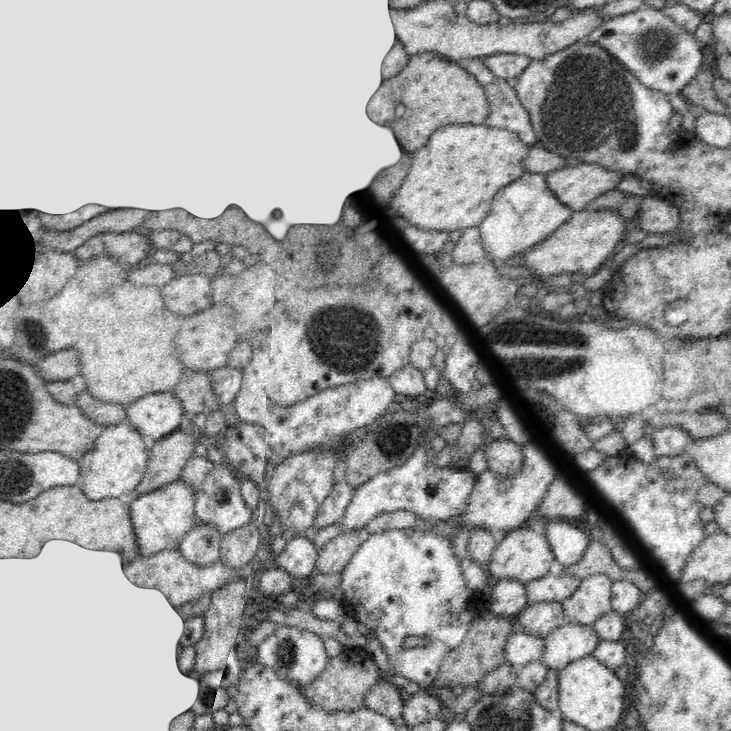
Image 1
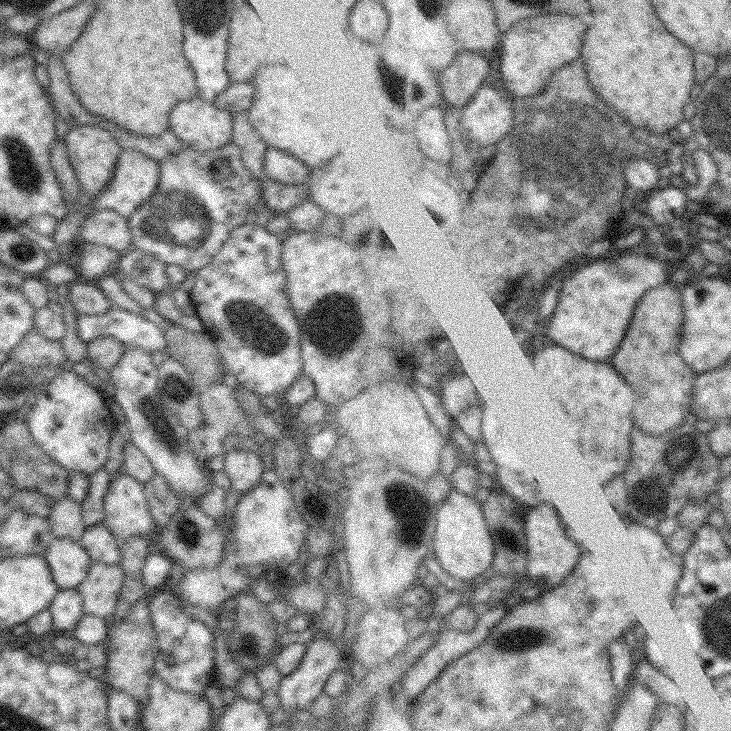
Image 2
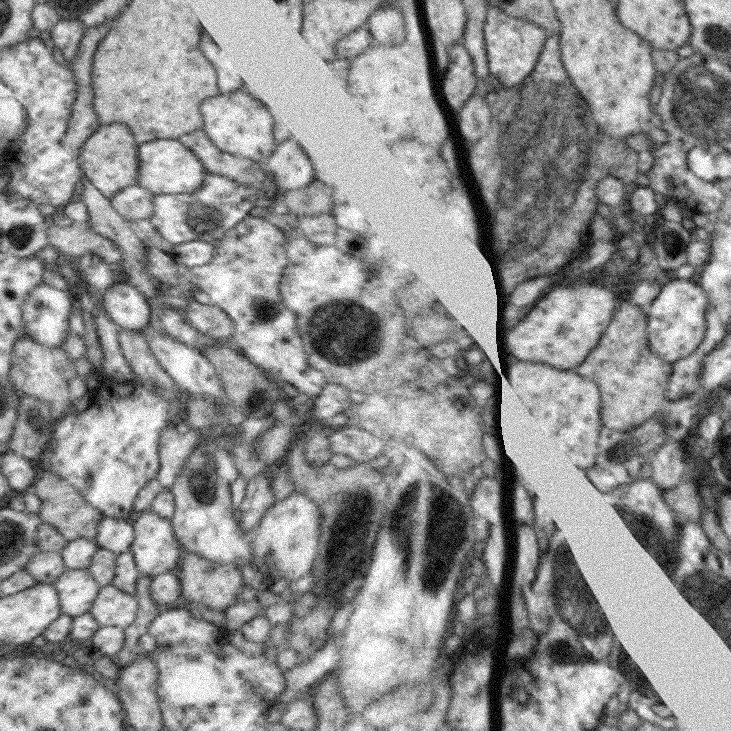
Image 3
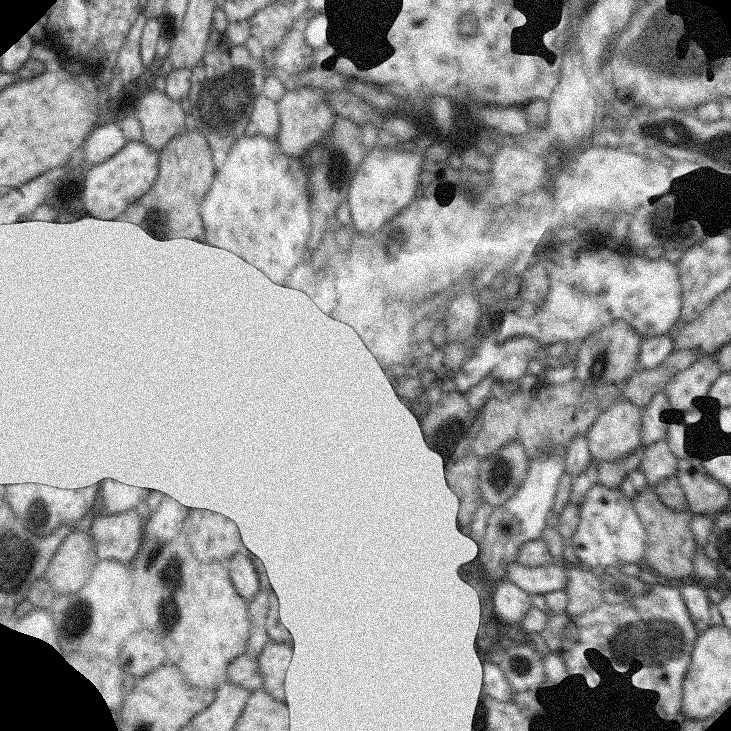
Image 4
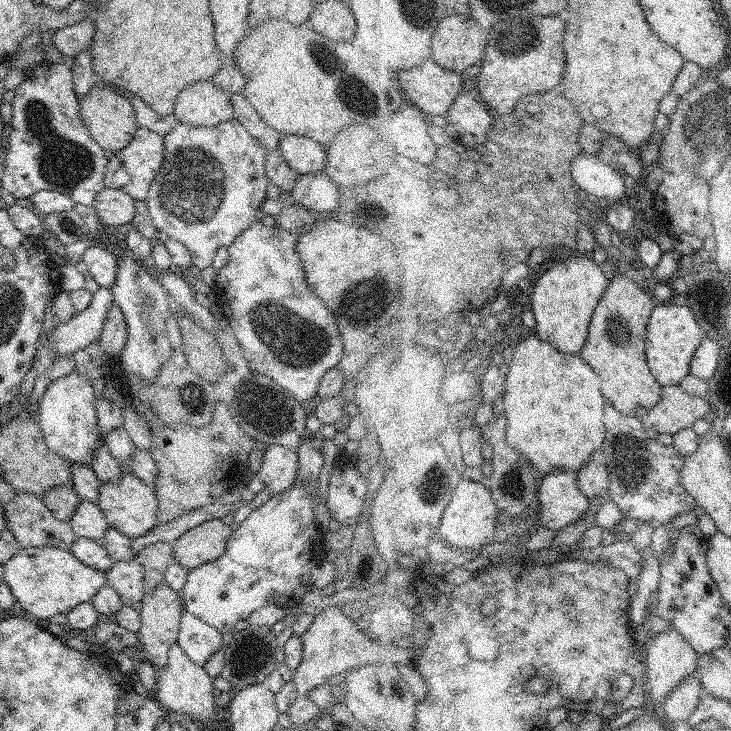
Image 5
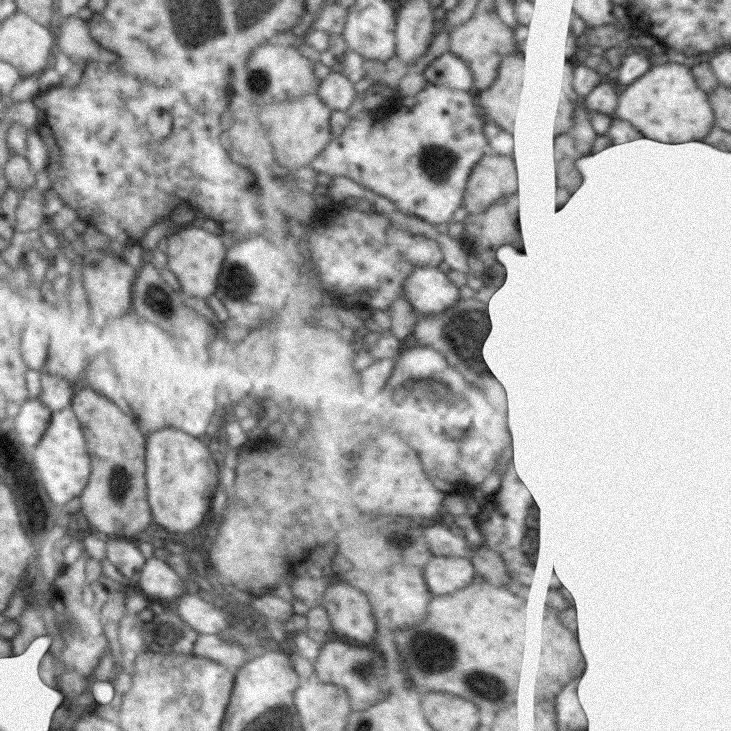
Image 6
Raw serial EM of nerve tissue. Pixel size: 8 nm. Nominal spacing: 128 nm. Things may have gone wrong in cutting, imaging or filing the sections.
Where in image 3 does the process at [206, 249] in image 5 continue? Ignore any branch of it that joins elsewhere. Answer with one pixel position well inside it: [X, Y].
[201, 216]

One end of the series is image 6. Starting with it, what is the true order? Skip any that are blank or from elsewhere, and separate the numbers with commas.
6, 5, 4, 2, 3, 1

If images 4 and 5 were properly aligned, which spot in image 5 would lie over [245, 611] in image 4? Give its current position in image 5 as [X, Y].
[280, 124]

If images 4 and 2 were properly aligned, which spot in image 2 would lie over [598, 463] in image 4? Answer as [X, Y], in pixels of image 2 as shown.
[111, 467]

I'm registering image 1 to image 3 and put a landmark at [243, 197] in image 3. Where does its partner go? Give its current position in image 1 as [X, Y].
[189, 459]

